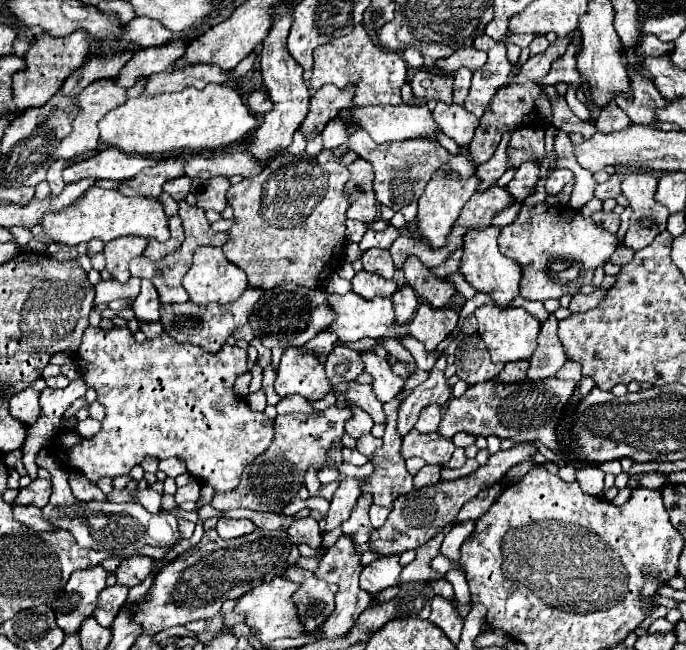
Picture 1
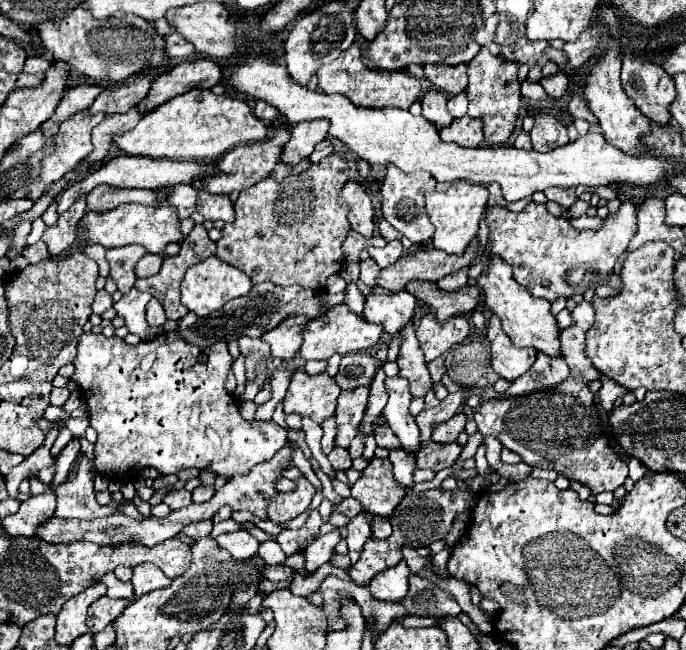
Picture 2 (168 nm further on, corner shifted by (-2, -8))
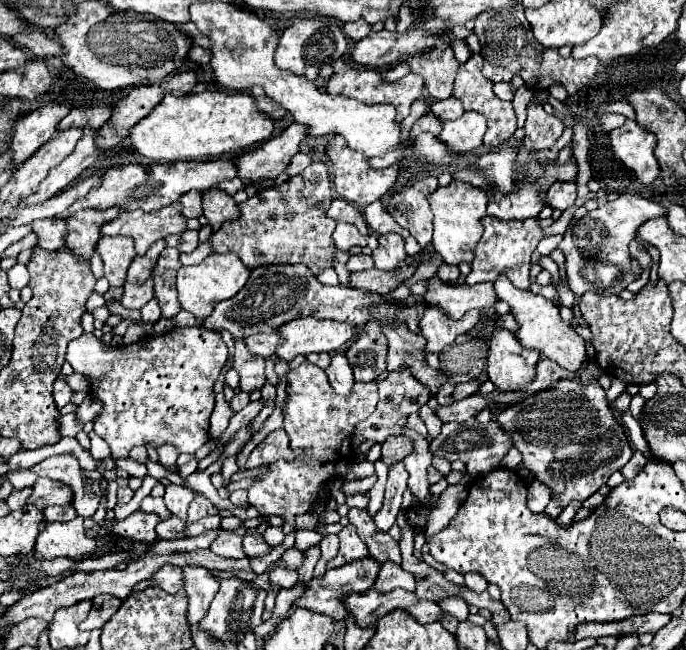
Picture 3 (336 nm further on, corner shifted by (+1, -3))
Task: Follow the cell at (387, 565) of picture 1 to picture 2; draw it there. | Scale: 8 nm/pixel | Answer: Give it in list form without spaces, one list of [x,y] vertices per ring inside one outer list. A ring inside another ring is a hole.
[[[400,560],[396,566],[376,574],[368,584],[368,590],[376,600],[396,602],[404,598],[408,592],[408,576],[410,576],[410,568],[404,560]]]

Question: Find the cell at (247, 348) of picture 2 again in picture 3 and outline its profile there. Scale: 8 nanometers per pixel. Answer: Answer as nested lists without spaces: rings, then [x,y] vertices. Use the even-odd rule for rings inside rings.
[[[235,341],[233,369],[239,373],[239,389],[251,393],[265,383],[265,359],[249,353],[243,341]]]

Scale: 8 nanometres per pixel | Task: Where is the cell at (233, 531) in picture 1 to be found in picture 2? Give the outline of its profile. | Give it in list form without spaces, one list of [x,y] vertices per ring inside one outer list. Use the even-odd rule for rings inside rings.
[[[238,530],[238,532],[226,532],[216,536],[216,542],[226,548],[234,560],[246,560],[250,556],[254,556],[258,552],[260,542],[246,530]]]

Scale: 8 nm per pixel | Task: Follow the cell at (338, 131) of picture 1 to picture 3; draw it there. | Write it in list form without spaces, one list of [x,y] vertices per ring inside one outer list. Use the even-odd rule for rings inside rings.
[[[297,153],[297,155],[291,159],[289,169],[285,171],[285,173],[287,173],[287,177],[291,179],[291,177],[299,175],[299,173],[309,165],[309,163],[311,163],[311,155],[309,155],[309,153]]]

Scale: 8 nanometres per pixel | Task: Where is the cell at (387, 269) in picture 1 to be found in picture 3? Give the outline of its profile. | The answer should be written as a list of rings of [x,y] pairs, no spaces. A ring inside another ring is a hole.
[[[359,253],[359,255],[351,255],[349,261],[347,261],[347,269],[349,271],[361,271],[361,269],[371,269],[371,267],[373,267],[371,255]]]

